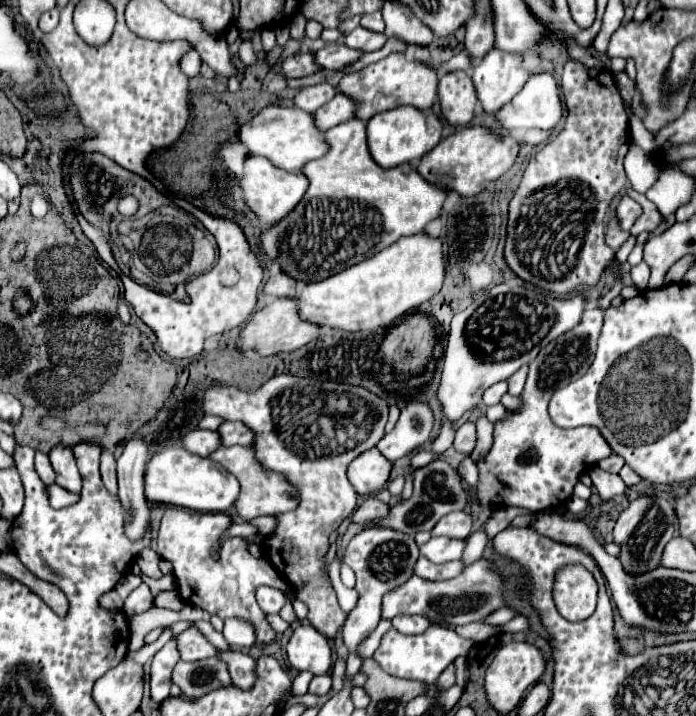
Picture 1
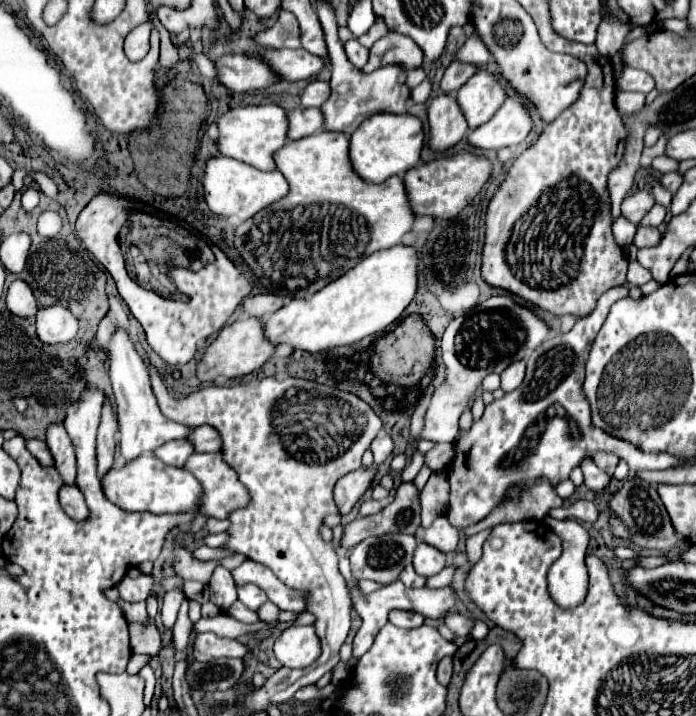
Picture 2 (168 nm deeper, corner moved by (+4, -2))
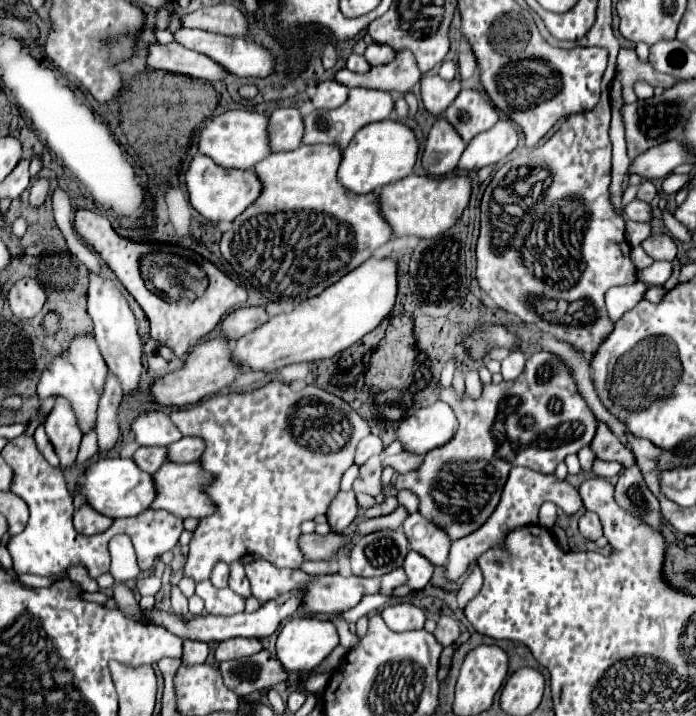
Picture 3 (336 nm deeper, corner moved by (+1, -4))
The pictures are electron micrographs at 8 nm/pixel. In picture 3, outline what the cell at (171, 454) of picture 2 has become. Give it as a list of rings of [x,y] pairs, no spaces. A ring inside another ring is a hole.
[[[141,446],[133,454],[133,460],[143,472],[151,474],[151,472],[157,472],[157,468],[167,460],[167,452],[165,452],[165,448],[159,448],[159,446],[153,446],[153,448]]]

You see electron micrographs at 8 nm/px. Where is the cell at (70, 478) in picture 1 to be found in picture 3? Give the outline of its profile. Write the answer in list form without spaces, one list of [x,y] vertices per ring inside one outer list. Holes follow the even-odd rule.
[[[63,396],[55,398],[55,406],[45,420],[45,430],[61,460],[61,468],[71,466],[77,458],[83,432],[79,428],[71,402],[63,400]]]

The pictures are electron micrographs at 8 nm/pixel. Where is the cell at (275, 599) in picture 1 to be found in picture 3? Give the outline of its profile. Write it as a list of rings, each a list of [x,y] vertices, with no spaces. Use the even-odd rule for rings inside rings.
[[[235,560],[231,566],[229,566],[229,588],[233,588],[239,596],[243,598],[249,598],[251,596],[251,590],[249,590],[249,580],[243,572],[243,562],[241,560]]]

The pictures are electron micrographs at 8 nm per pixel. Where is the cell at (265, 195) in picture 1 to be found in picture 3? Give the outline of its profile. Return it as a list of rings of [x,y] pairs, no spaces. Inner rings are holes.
[[[195,154],[185,170],[185,186],[189,192],[191,206],[211,222],[233,222],[261,192],[261,182],[253,170],[227,170],[213,164],[211,158]]]

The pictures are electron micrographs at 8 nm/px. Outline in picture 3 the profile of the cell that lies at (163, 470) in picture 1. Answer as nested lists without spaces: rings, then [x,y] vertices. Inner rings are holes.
[[[99,458],[85,470],[85,476],[79,482],[77,490],[93,510],[109,518],[137,516],[145,512],[155,498],[151,474],[141,472],[131,458]]]

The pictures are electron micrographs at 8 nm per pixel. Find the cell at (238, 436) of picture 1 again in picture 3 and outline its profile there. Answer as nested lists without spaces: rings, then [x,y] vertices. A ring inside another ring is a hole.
[[[181,438],[179,442],[173,442],[167,446],[167,456],[171,462],[177,464],[189,464],[189,462],[197,462],[197,458],[201,458],[205,450],[203,440],[199,438]]]

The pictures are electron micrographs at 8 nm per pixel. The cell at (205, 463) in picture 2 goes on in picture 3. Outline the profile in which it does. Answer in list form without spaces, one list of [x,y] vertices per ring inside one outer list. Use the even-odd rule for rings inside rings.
[[[165,462],[155,474],[153,474],[153,484],[157,484],[157,500],[153,500],[151,510],[165,510],[173,516],[181,518],[203,518],[209,516],[215,508],[213,502],[207,498],[207,494],[201,490],[211,478],[201,470],[199,462],[191,464],[175,464],[175,462]]]

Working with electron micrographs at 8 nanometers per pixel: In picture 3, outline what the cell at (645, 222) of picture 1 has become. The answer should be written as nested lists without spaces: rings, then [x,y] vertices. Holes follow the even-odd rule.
[[[667,234],[649,236],[641,246],[653,260],[675,260],[677,256],[677,246]]]

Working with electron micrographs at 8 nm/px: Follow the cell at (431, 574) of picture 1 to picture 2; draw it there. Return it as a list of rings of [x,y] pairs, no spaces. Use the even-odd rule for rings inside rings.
[[[408,564],[402,574],[400,574],[400,580],[406,584],[406,586],[412,586],[412,588],[422,588],[426,586],[426,578],[422,578],[420,574],[414,574],[414,566]]]

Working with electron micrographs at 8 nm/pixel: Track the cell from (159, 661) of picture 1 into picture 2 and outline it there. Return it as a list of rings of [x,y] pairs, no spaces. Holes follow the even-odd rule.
[[[184,600],[178,612],[178,620],[172,628],[172,648],[186,650],[190,644],[190,636],[192,636],[192,622],[188,618],[188,600]]]

